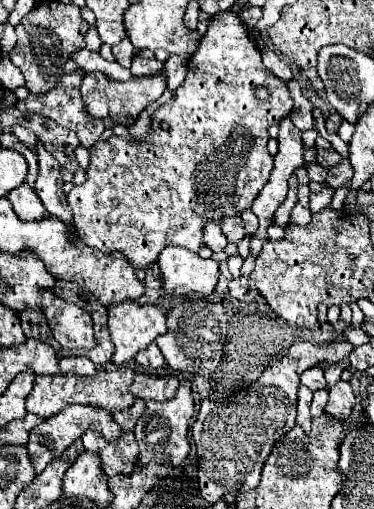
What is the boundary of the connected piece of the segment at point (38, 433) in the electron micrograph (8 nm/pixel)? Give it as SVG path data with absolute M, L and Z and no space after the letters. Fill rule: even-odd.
M71 404L65 410L61 410L59 414L53 414L51 418L45 418L39 426L35 426L29 434L27 450L29 450L29 456L33 460L33 466L35 466L37 474L41 474L51 460L59 458L63 454L63 450L69 448L87 428L99 430L109 442L115 442L119 438L119 432L121 432L121 428L113 420L111 412L107 412L103 408L99 410L99 406L91 406L91 404Z

